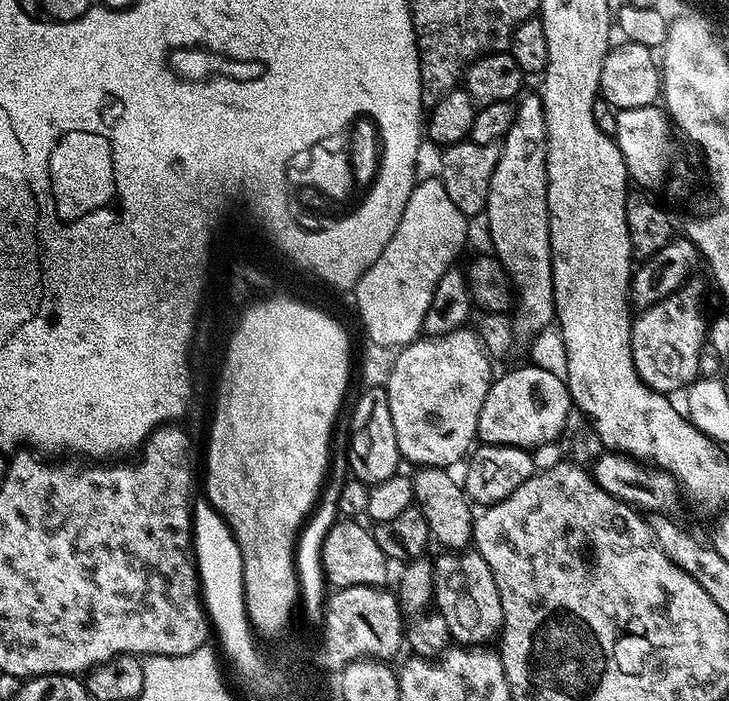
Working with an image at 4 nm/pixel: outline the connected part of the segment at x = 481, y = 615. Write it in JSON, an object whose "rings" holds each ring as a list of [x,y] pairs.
{"rings":[[[475,550],[441,552],[444,553],[435,557],[432,566],[432,594],[438,601],[439,612],[446,618],[446,626],[450,626],[453,641],[460,646],[484,646],[495,641],[504,627],[504,615],[498,582],[494,582],[486,558]]]}

